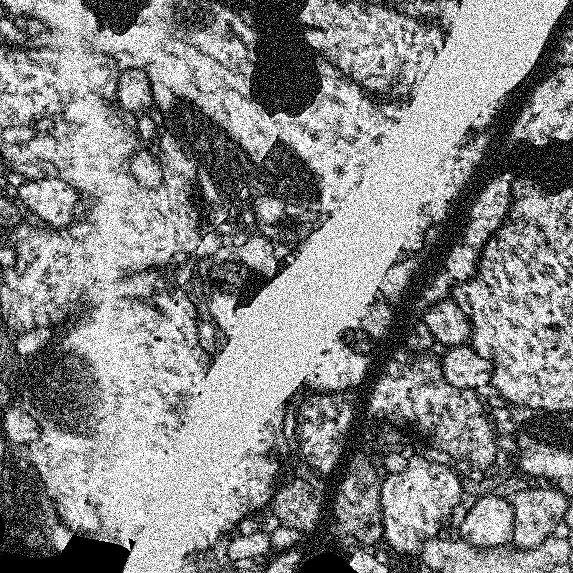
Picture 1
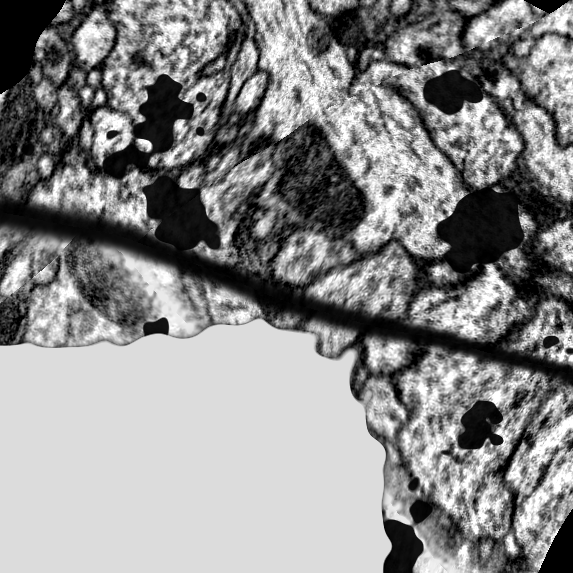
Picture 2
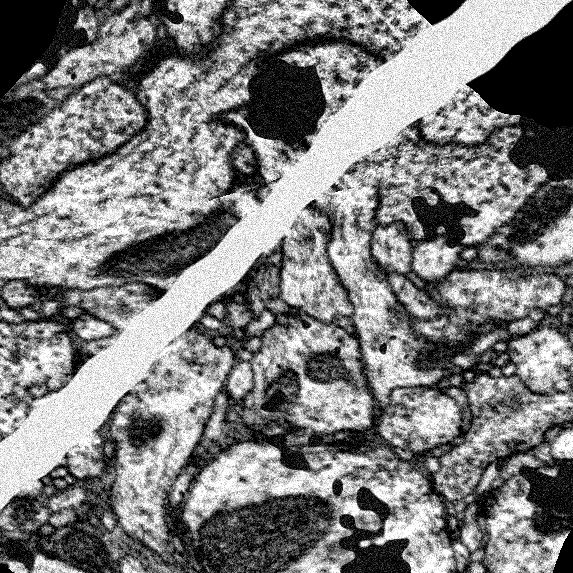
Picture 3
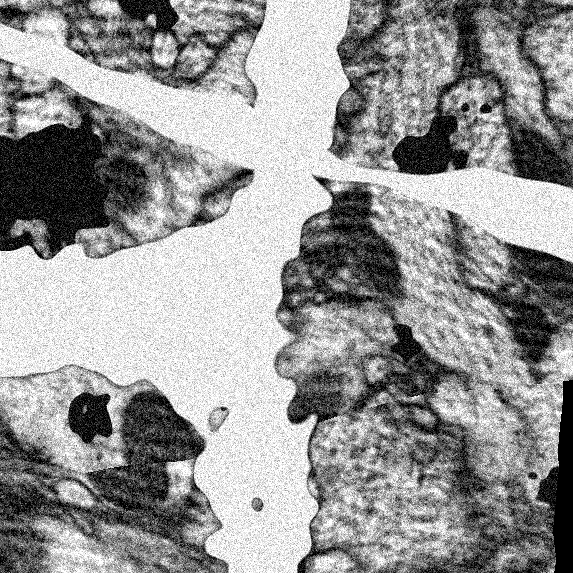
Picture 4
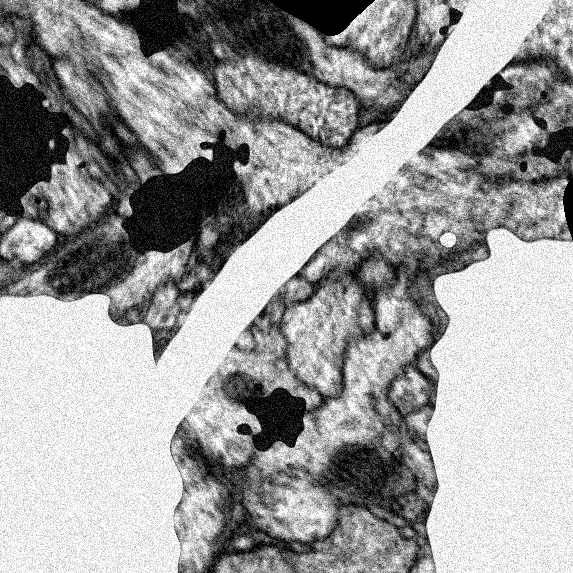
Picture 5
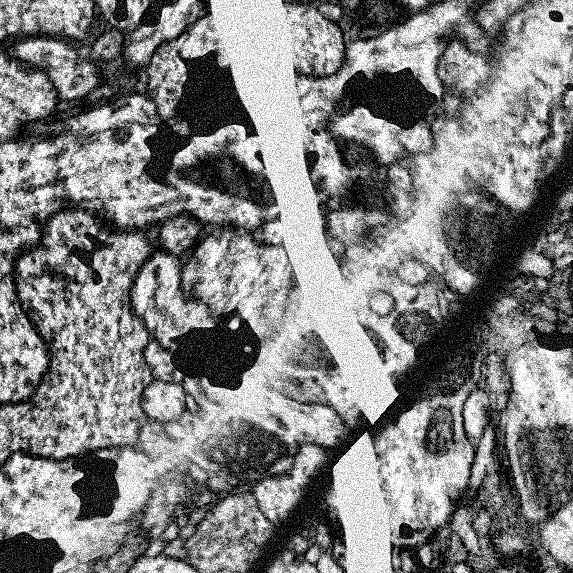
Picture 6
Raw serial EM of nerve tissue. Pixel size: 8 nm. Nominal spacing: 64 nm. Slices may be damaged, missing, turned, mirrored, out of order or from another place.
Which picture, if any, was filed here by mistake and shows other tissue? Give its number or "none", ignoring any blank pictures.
none

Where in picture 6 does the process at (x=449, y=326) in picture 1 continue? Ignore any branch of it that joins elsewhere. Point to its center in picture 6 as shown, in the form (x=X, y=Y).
(x=164, y=365)

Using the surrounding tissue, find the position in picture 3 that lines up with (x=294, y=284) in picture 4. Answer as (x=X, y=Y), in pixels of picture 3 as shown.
(x=249, y=342)

